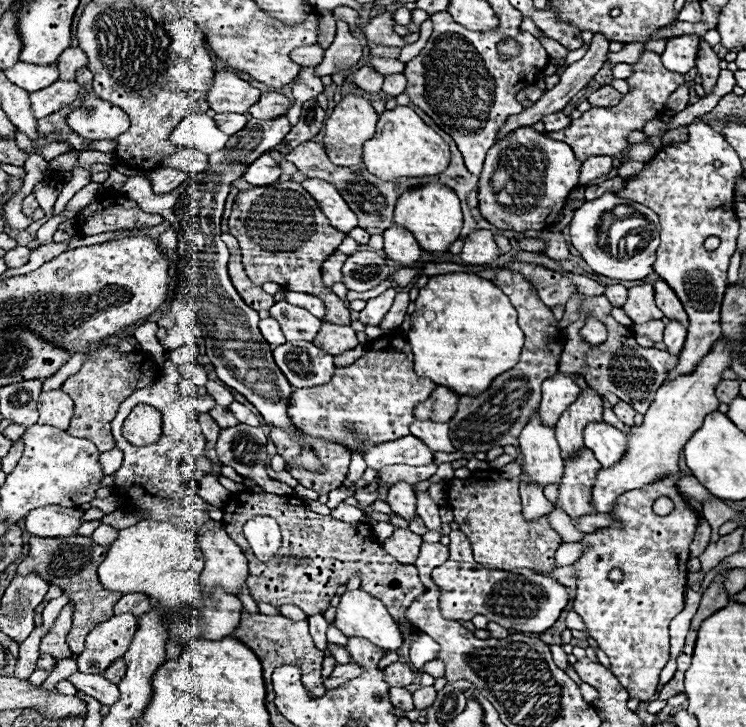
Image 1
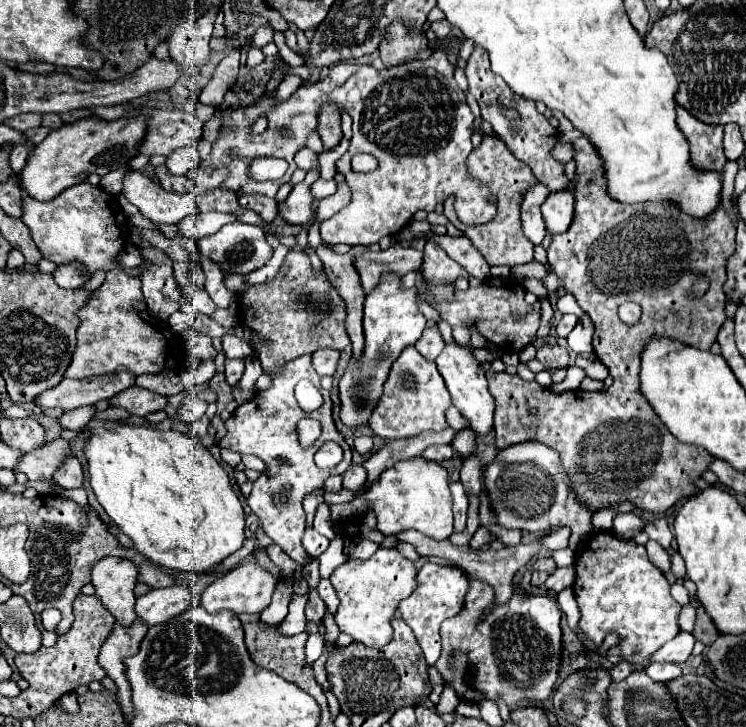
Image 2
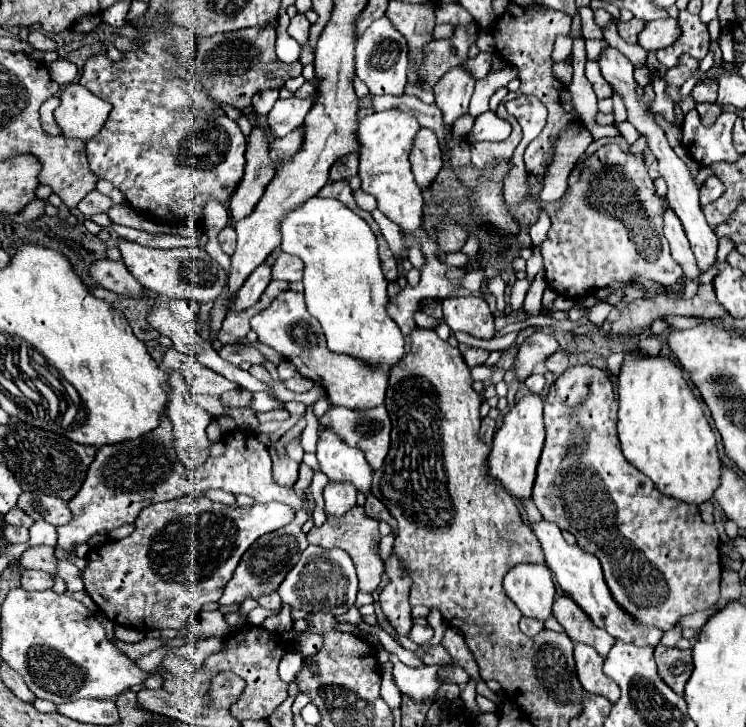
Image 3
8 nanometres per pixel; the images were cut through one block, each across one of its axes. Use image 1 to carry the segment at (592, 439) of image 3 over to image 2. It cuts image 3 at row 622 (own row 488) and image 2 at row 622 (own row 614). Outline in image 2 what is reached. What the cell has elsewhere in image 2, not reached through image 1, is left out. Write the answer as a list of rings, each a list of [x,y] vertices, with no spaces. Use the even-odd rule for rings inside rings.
[[[590,534],[576,554],[574,594],[582,612],[580,628],[596,646],[614,632],[620,644],[610,648],[636,668],[646,668],[650,656],[680,630],[676,624],[680,604],[670,596],[670,584],[664,574],[648,560],[646,548],[632,540],[620,540],[614,534]]]

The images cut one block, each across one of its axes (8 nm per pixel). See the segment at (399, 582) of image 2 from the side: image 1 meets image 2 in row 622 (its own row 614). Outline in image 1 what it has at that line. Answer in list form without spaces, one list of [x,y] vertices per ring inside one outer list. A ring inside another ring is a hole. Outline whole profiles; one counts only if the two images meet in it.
[[[354,590],[354,592],[342,594],[334,626],[348,638],[354,638],[354,636],[366,638],[384,650],[398,650],[402,646],[402,634],[400,634],[394,618],[390,616],[390,612],[386,610],[386,606],[378,598],[370,596],[364,590]]]

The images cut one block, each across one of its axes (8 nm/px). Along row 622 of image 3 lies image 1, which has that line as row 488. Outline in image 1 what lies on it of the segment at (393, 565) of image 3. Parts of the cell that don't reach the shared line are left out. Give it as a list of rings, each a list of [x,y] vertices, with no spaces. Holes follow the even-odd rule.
[[[396,482],[390,488],[386,502],[392,506],[394,514],[404,518],[406,522],[410,522],[410,520],[414,520],[418,516],[418,512],[416,512],[416,496],[414,496],[414,490],[412,490],[412,486],[408,482]]]

